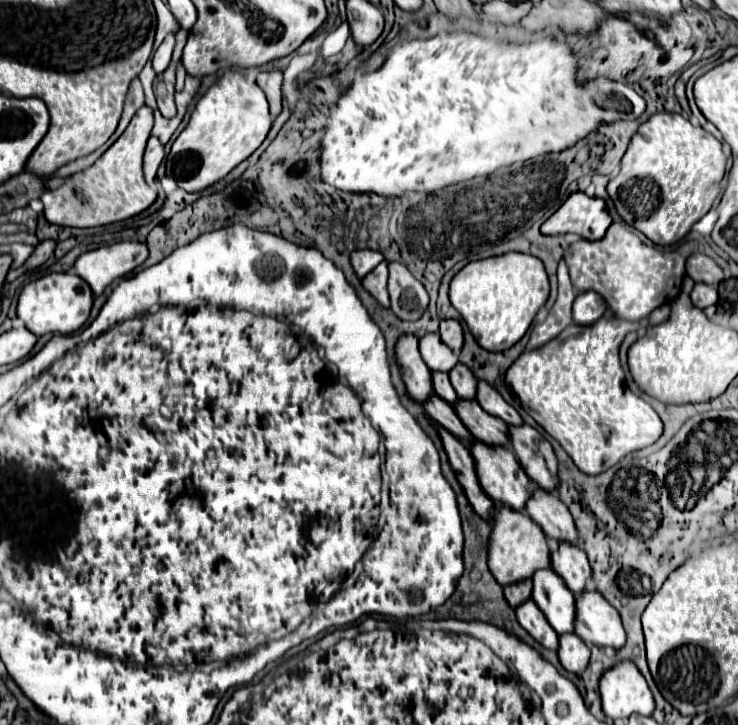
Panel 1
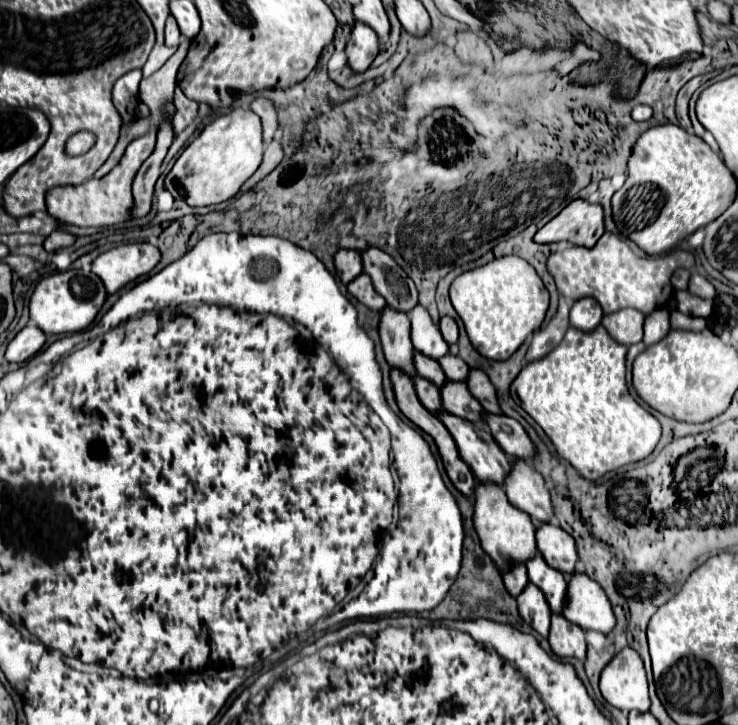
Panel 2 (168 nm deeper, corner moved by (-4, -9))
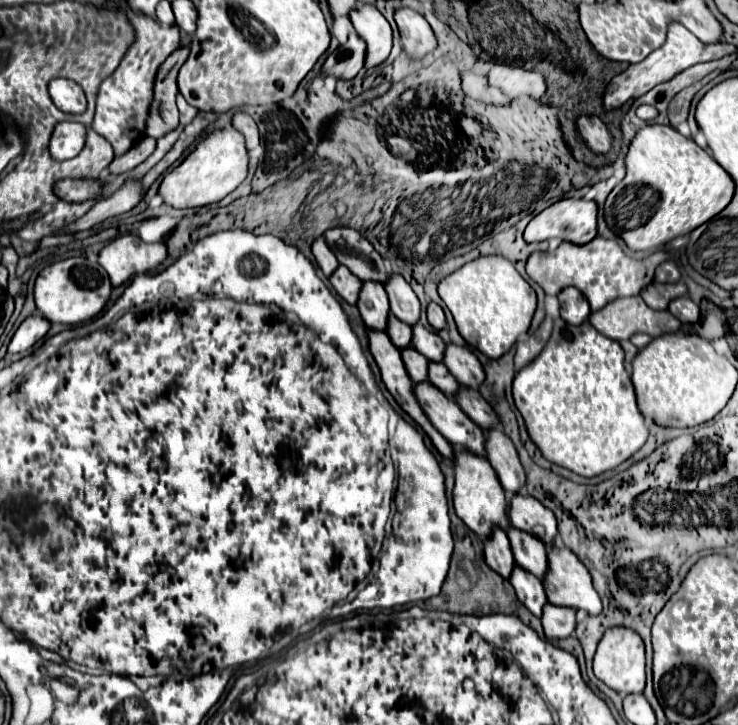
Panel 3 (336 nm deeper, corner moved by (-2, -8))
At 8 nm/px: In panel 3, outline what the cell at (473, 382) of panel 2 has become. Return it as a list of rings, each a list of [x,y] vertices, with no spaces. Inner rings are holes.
[[[448,343],[442,363],[450,369],[450,373],[456,377],[456,381],[458,381],[460,385],[476,387],[476,385],[480,385],[482,379],[484,379],[484,371],[482,371],[480,361],[478,361],[476,355],[474,355],[470,349],[466,349],[466,347],[458,347],[458,345],[454,345],[454,343]]]

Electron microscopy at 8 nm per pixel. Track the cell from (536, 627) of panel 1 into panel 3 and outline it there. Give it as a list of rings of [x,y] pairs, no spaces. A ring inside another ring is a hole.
[[[514,565],[514,573],[508,579],[512,583],[512,587],[516,589],[516,595],[520,599],[520,603],[524,603],[536,617],[542,615],[542,607],[548,601],[542,581],[538,581],[538,577],[534,577],[532,573],[526,573],[522,567]]]

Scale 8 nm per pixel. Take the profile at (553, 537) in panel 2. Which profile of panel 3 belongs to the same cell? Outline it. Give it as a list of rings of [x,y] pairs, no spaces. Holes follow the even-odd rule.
[[[518,493],[518,497],[510,499],[510,523],[516,529],[528,531],[542,539],[546,545],[552,545],[554,537],[558,535],[554,513],[530,495]]]

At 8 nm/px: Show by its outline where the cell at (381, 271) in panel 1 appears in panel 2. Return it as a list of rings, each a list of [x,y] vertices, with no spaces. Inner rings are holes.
[[[360,274],[354,282],[348,284],[348,292],[352,296],[356,296],[362,304],[366,304],[370,310],[384,310],[386,308],[386,302],[380,294],[376,294],[374,286],[372,286],[372,280],[368,278],[368,274]]]

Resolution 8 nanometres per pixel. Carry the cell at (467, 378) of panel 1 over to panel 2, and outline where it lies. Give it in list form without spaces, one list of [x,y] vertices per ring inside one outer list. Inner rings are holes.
[[[448,354],[448,356],[440,358],[440,366],[442,366],[448,380],[452,380],[452,382],[466,382],[468,380],[468,370],[470,368],[462,358]]]

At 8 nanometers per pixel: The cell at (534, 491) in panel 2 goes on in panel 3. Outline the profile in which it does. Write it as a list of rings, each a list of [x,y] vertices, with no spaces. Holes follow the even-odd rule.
[[[492,429],[490,433],[486,433],[486,459],[496,469],[498,479],[508,497],[524,491],[526,485],[524,469],[520,465],[514,443],[502,429]]]

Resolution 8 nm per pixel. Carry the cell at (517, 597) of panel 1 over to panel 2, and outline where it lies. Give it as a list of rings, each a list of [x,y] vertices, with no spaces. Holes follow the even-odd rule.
[[[520,564],[520,566],[514,566],[512,570],[508,570],[508,572],[504,574],[504,586],[506,586],[506,590],[510,592],[510,596],[516,598],[516,596],[524,590],[524,586],[528,586],[526,566]]]

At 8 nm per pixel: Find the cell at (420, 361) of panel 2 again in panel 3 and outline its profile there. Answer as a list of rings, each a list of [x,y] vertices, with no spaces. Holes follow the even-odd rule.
[[[390,313],[390,325],[386,325],[386,333],[388,333],[390,341],[392,341],[398,349],[412,345],[412,329],[410,329],[410,325],[398,321],[392,313]]]

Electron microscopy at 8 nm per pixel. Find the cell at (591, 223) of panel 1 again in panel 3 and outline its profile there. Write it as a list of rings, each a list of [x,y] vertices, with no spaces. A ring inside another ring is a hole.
[[[562,199],[542,213],[538,213],[524,231],[524,241],[546,241],[552,237],[570,243],[590,243],[596,237],[596,213],[594,201],[586,199]]]

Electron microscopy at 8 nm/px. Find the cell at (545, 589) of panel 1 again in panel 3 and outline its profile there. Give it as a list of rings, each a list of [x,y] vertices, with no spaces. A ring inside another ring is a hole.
[[[510,527],[508,539],[510,539],[510,547],[514,553],[516,565],[524,567],[526,571],[530,571],[542,579],[546,573],[546,567],[548,567],[546,547],[542,545],[542,541],[538,541],[536,537],[530,537],[530,533],[522,533],[520,529],[514,529],[514,527]]]

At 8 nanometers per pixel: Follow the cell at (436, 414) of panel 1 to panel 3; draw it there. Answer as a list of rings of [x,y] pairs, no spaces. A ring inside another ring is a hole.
[[[400,349],[400,353],[402,353],[402,361],[404,361],[404,367],[406,367],[410,379],[414,383],[426,381],[428,379],[428,361],[426,361],[426,357],[422,357],[422,353],[418,353],[416,349]]]

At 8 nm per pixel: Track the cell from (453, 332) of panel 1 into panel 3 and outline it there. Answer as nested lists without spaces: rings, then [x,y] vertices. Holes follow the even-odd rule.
[[[428,303],[426,307],[426,317],[428,317],[428,323],[434,327],[434,329],[446,329],[446,319],[444,319],[444,311],[440,305],[436,303]]]

